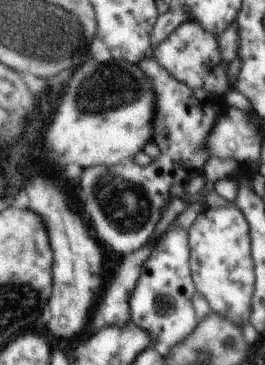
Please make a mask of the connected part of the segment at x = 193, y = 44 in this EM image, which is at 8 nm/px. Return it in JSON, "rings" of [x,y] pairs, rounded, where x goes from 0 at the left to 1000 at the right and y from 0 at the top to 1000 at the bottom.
{"rings":[[[709,55],[649,82],[649,93],[634,93],[634,104],[619,104],[619,115],[604,115],[566,151],[672,225],[687,225],[725,247],[781,247],[804,260],[845,266],[868,247],[860,230],[868,175],[838,159],[834,126],[838,115],[808,93],[792,93],[755,60]]]}

